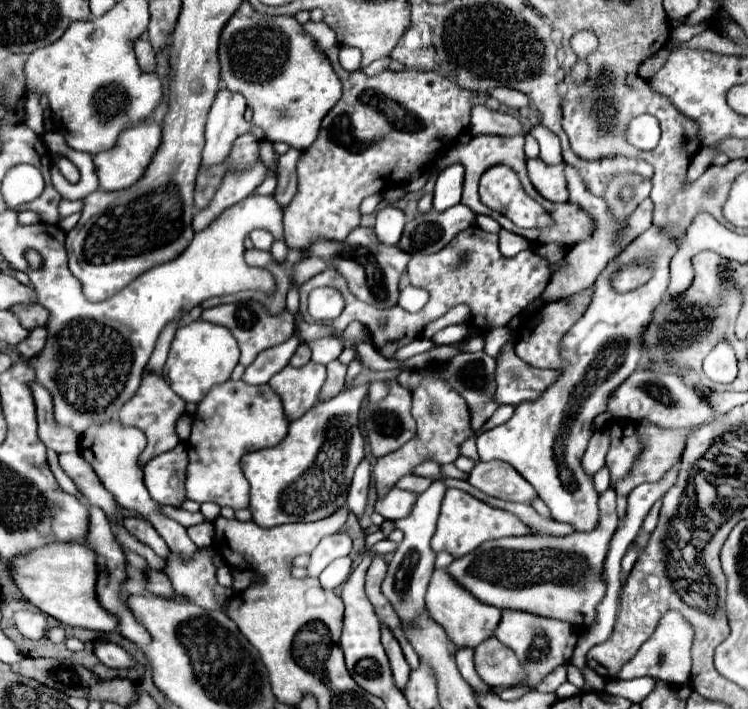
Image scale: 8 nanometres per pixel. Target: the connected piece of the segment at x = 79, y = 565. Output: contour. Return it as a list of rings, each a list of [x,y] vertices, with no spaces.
[[[53,541],[37,549],[29,549],[7,563],[7,569],[25,595],[37,609],[55,617],[63,625],[81,627],[81,629],[95,629],[95,631],[115,631],[117,619],[109,615],[95,597],[95,579],[97,579],[97,565],[95,553],[89,547],[73,541]]]

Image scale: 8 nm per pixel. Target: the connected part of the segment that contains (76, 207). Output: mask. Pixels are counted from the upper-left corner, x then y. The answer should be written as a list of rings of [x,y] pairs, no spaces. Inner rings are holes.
[[[61,201],[59,203],[59,217],[61,219],[65,219],[67,215],[71,215],[71,213],[77,213],[77,211],[81,211],[81,201]]]

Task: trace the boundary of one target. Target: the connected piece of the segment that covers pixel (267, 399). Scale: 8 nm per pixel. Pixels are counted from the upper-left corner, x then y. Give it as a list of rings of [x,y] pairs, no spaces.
[[[227,381],[209,391],[199,403],[189,437],[189,467],[185,489],[187,498],[200,504],[217,503],[234,510],[249,505],[249,483],[243,477],[241,455],[253,449],[277,445],[285,439],[289,419],[281,407],[281,397],[269,385],[247,385],[241,381]]]

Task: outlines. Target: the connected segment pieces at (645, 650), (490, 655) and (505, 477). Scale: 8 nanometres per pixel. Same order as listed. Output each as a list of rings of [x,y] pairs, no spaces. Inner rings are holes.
[[[669,611],[663,615],[655,633],[639,647],[639,651],[635,653],[631,663],[625,663],[625,667],[621,667],[621,671],[615,675],[615,679],[635,679],[635,677],[649,675],[655,679],[659,677],[667,683],[683,685],[685,681],[689,681],[689,673],[691,673],[691,653],[689,653],[691,641],[693,641],[691,625],[681,617],[681,613]]]
[[[495,637],[475,649],[475,669],[489,687],[513,687],[523,679],[523,669],[515,653]]]
[[[479,461],[469,473],[469,483],[491,497],[505,501],[531,503],[537,493],[535,489],[513,469],[501,461]]]

